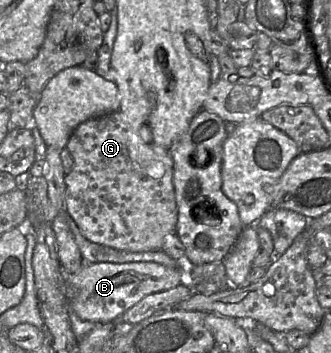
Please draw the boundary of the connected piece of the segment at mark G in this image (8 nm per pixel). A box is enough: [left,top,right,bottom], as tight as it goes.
[65,110,178,252]

